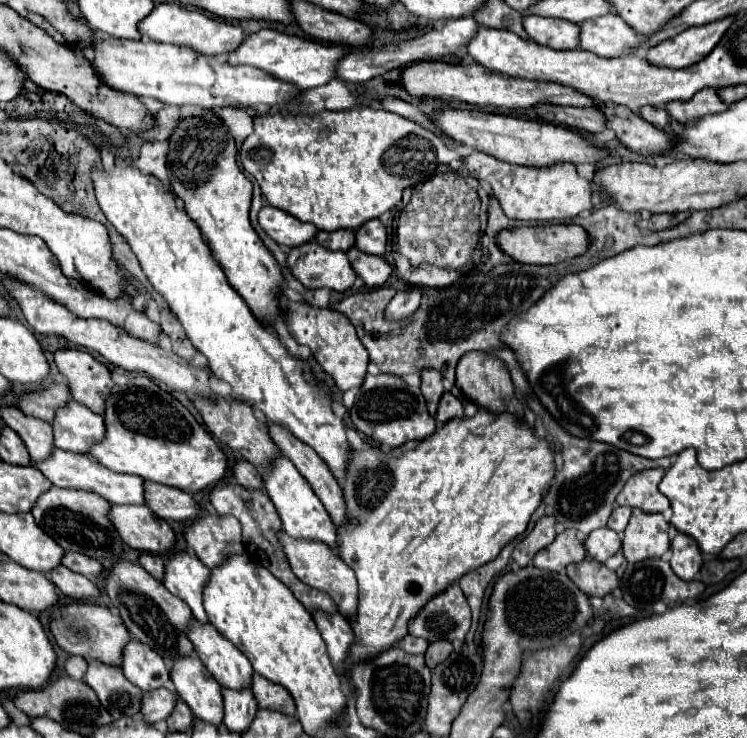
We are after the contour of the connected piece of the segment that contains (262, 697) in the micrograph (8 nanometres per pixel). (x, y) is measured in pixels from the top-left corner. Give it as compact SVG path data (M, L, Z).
M255 674L253 676L253 694L259 702L259 708L263 710L277 710L289 716L295 716L295 702L293 696L279 684L269 682L267 678Z

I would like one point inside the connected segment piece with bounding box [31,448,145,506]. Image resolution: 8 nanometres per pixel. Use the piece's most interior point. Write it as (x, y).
(64, 469)

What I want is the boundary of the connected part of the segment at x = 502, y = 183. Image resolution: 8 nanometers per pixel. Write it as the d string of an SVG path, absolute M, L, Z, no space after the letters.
M471 152L461 160L461 166L477 180L489 182L491 192L499 200L507 218L563 220L575 218L579 212L591 208L591 182L577 176L575 164L571 162L561 162L549 168L529 168L503 162L483 152Z

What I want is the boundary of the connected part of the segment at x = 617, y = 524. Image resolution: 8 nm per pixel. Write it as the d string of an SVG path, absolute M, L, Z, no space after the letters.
M617 506L615 510L613 510L613 514L611 514L611 518L609 518L609 524L607 524L607 528L611 528L611 530L615 530L619 536L625 532L625 528L627 528L627 522L629 522L629 518L631 518L631 508L629 506Z

